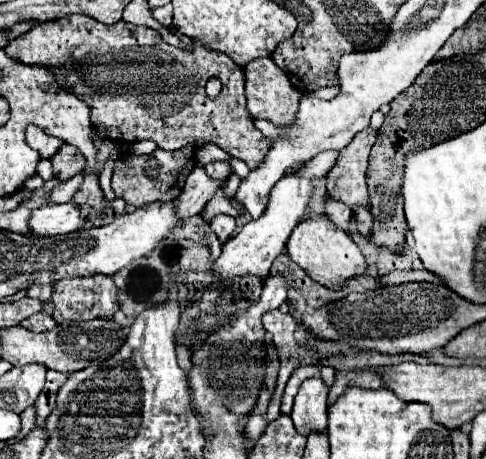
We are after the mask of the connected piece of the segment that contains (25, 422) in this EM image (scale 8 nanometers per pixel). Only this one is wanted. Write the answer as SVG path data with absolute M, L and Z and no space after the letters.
M32 405L32 407L24 409L24 411L20 413L20 417L22 417L22 433L26 435L26 433L30 431L30 427L36 425L36 407Z

